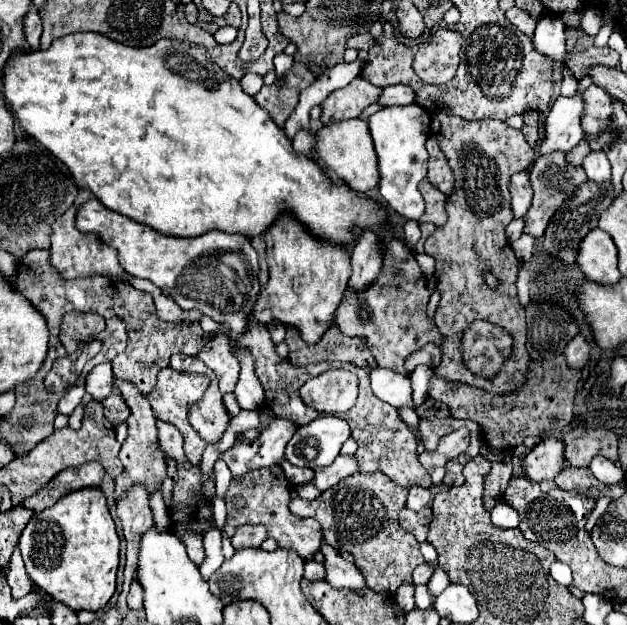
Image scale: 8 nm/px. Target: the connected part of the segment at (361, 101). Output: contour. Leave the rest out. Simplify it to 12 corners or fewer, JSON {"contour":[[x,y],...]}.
{"contour":[[357,76],[321,104],[323,124],[359,118],[381,88]]}

